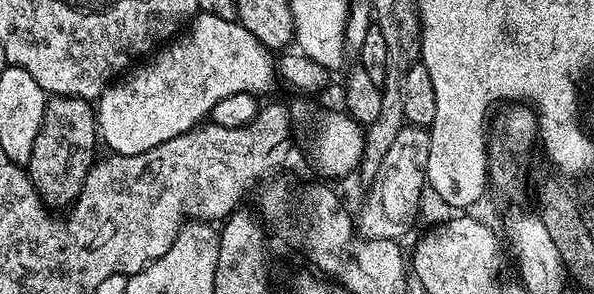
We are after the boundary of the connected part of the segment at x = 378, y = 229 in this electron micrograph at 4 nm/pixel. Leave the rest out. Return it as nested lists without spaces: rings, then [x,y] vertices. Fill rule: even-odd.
[[[404,125],[387,150],[377,176],[368,186],[368,195],[356,216],[355,225],[362,238],[391,238],[400,240],[407,234],[417,215],[421,195],[426,188],[426,167],[430,135],[426,128]]]

